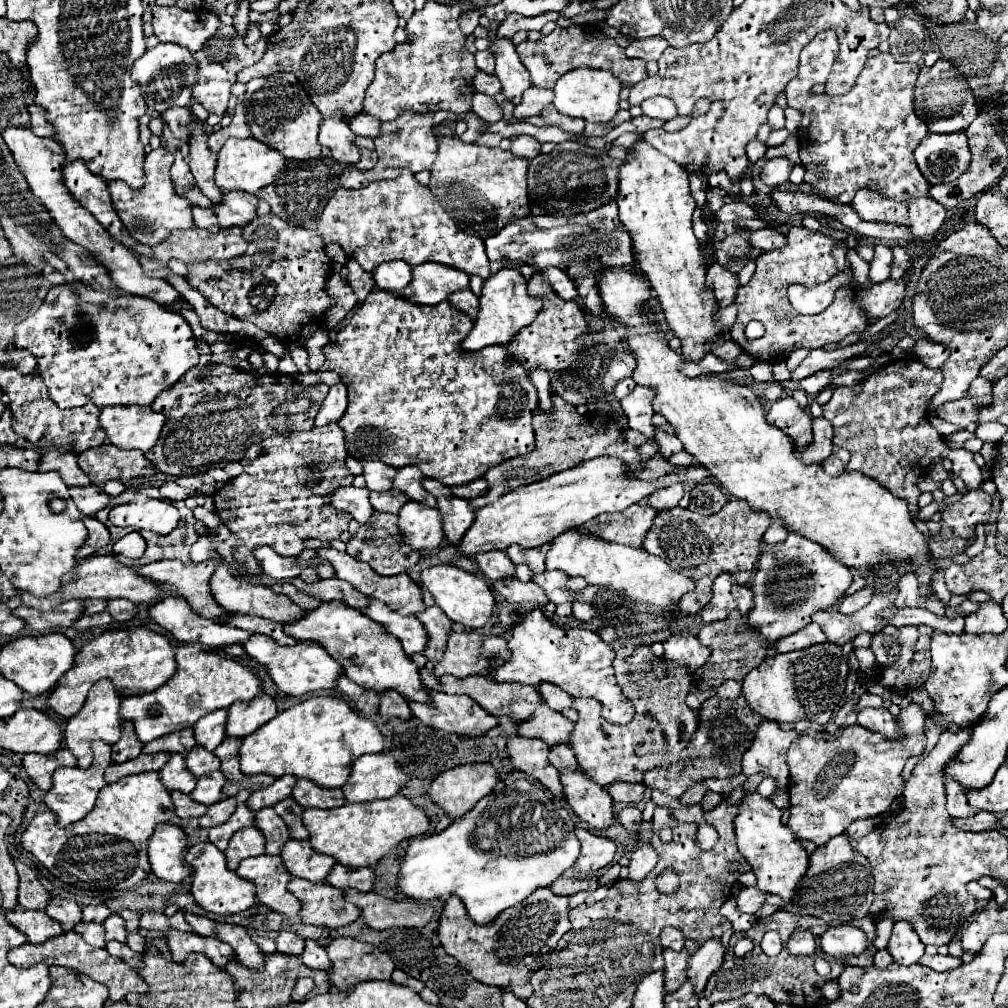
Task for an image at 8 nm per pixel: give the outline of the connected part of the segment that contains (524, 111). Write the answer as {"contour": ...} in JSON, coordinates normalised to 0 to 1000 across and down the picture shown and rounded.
{"contour":[[[525,86],[525,88],[519,92],[519,98],[517,98],[517,102],[511,106],[509,114],[511,114],[513,118],[533,114],[533,112],[535,112],[537,108],[541,108],[547,100],[549,100],[549,88]]]}

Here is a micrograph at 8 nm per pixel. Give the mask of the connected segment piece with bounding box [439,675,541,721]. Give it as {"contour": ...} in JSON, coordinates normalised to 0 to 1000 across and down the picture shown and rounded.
{"contour":[[[441,670],[441,672],[436,672],[436,678],[438,678],[441,688],[461,688],[469,695],[473,695],[483,707],[487,707],[491,711],[493,709],[503,709],[509,715],[523,713],[525,709],[529,709],[531,701],[537,697],[533,682],[519,680],[519,678],[495,678],[495,676],[491,676],[483,670],[467,670],[467,672],[461,672],[461,674],[451,674],[447,670]]]}

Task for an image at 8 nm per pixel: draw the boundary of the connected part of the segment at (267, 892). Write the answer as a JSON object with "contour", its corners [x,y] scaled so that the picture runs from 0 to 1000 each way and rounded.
{"contour":[[[255,848],[241,852],[235,862],[235,868],[253,876],[257,896],[283,908],[297,906],[297,892],[285,884],[289,866],[283,862],[277,848]]]}

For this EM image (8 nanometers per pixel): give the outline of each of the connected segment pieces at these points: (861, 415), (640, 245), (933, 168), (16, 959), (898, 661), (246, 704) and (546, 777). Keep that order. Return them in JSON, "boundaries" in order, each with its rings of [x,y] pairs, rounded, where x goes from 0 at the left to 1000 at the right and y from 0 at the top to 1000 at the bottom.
{"boundaries":[[[[888,358],[868,366],[868,370],[854,380],[854,390],[848,392],[844,384],[830,384],[826,394],[816,402],[816,414],[826,420],[826,441],[838,443],[844,449],[840,465],[872,477],[886,491],[898,495],[906,513],[912,507],[910,495],[914,491],[910,475],[922,467],[928,455],[943,455],[945,469],[955,475],[959,485],[971,485],[975,479],[973,465],[965,461],[965,451],[959,445],[939,443],[938,436],[922,420],[922,398],[934,386],[934,376],[932,366],[920,366],[914,358]]],[[[638,138],[630,140],[614,164],[612,205],[614,217],[626,233],[634,265],[656,299],[664,326],[678,340],[678,354],[682,358],[693,358],[703,348],[699,340],[709,336],[715,326],[707,320],[707,311],[711,309],[709,297],[697,283],[701,255],[686,225],[689,197],[684,189],[682,170],[654,152],[646,142]]],[[[922,132],[908,148],[908,160],[924,184],[945,180],[955,172],[955,168],[959,168],[963,160],[957,132]]],[[[66,924],[66,926],[61,926],[59,930],[51,930],[51,932],[47,932],[41,938],[23,936],[21,939],[13,939],[13,941],[9,941],[9,955],[15,957],[15,959],[31,959],[31,957],[37,957],[37,955],[70,959],[72,963],[84,965],[84,967],[92,969],[94,973],[106,977],[108,983],[110,983],[110,991],[112,993],[120,993],[124,989],[124,985],[128,985],[128,983],[132,983],[132,985],[144,985],[146,983],[144,971],[134,961],[130,961],[122,951],[110,949],[106,945],[106,941],[94,941],[94,939],[90,939],[74,924]]],[[[878,620],[864,632],[864,644],[872,660],[902,660],[908,648],[910,622]]],[[[257,689],[249,695],[237,695],[229,699],[225,711],[225,729],[245,731],[275,709],[275,697],[269,689]]],[[[503,731],[503,747],[507,753],[507,759],[541,781],[547,783],[549,789],[559,789],[559,779],[555,775],[555,765],[545,759],[545,739],[537,733],[523,733],[523,731]]]]}

